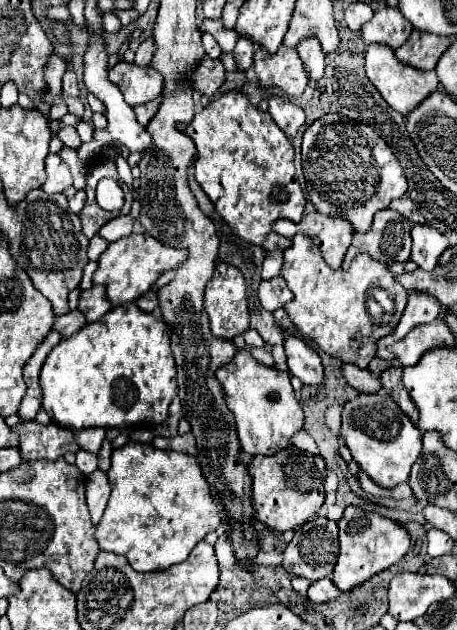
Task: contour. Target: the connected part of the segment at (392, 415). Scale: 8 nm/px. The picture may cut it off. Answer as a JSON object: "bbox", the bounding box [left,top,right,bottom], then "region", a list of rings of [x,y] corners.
{"bbox":[341,390,423,488],"region":[[[387,390],[377,394],[361,394],[343,406],[341,434],[349,446],[355,462],[383,488],[393,488],[409,480],[409,472],[417,456],[421,454],[423,432],[411,422],[407,414],[393,402]]]}

